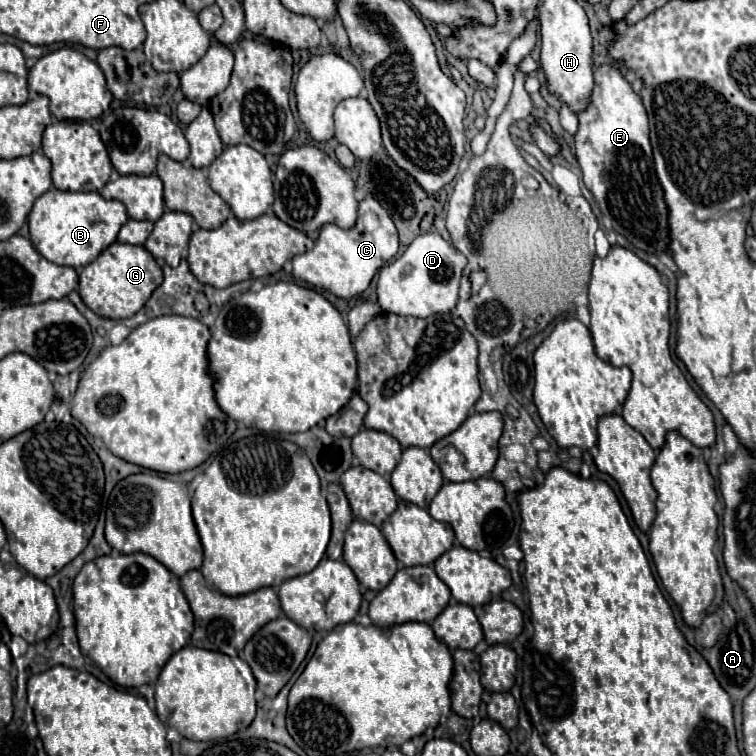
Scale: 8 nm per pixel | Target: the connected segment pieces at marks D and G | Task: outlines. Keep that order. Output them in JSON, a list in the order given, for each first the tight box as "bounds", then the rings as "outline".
[{"bounds":[377,234,467,318],"outline":[[[421,234],[415,238],[403,256],[385,264],[377,278],[377,302],[383,312],[399,316],[427,318],[439,312],[451,312],[457,304],[461,272],[467,258],[459,254],[439,234]]]},{"bounds":[77,242,163,320],"outline":[[[113,242],[107,250],[103,250],[97,256],[97,260],[93,260],[81,270],[77,292],[95,314],[103,318],[121,320],[137,314],[161,282],[163,282],[163,272],[149,250],[145,250],[143,246]]]}]

